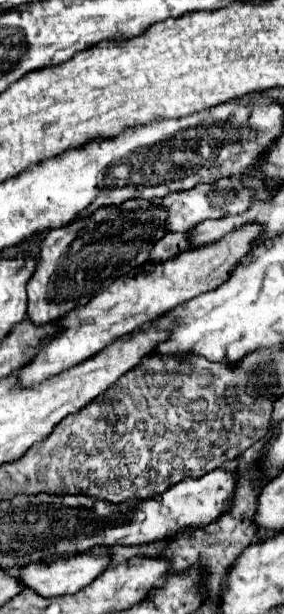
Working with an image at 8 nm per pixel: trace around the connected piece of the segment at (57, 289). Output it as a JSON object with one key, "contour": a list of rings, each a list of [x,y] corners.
{"contour":[[[130,199],[122,203],[122,207],[102,207],[94,211],[90,217],[82,217],[74,223],[48,231],[42,239],[36,273],[28,281],[28,319],[32,319],[38,325],[56,321],[72,309],[76,309],[78,305],[86,305],[96,293],[110,287],[118,277],[130,273],[138,265],[144,265],[148,261],[150,249],[168,233],[166,219],[168,209],[162,207],[158,199]]]}

